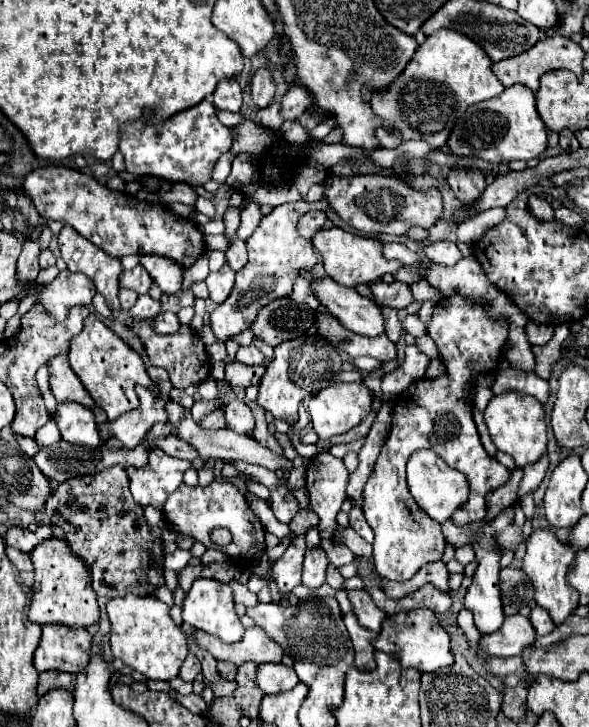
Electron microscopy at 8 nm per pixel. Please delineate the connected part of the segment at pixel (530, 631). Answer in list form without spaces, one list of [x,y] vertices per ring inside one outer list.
[[[512,615],[506,617],[502,627],[494,633],[480,635],[478,647],[490,657],[514,657],[520,655],[526,645],[536,641],[534,627],[530,625],[528,617]]]

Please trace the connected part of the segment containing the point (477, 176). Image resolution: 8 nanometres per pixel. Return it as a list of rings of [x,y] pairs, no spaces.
[[[452,169],[448,173],[446,179],[452,187],[452,191],[456,193],[456,197],[464,203],[470,205],[474,203],[474,199],[478,199],[482,195],[482,189],[486,189],[486,181],[480,169]]]

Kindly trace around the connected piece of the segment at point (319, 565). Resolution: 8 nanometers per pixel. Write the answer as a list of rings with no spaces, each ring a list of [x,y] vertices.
[[[308,549],[304,557],[304,575],[302,575],[302,585],[308,589],[316,589],[326,581],[326,567],[328,559],[324,549]]]

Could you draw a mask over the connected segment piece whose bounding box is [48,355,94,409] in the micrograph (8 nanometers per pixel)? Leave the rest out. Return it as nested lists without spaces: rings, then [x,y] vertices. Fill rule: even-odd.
[[[56,355],[48,361],[50,371],[50,387],[58,401],[76,401],[88,409],[94,407],[94,399],[86,393],[78,375],[72,371],[68,363],[68,355]]]

